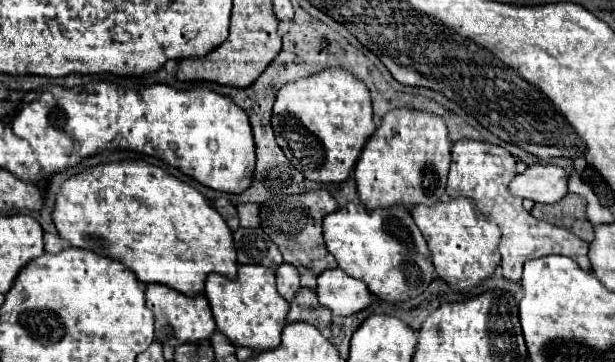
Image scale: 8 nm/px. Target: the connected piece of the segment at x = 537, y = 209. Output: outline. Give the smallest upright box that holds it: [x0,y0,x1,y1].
[531,192,593,242]

